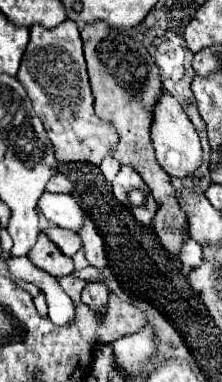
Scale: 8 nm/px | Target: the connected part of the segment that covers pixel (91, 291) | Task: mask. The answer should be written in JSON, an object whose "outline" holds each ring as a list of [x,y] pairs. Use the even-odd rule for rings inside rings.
{"outline":[[[87,282],[85,290],[83,290],[83,304],[89,306],[97,316],[101,316],[107,308],[107,300],[109,300],[109,290],[107,286],[103,286],[103,282]]]}

